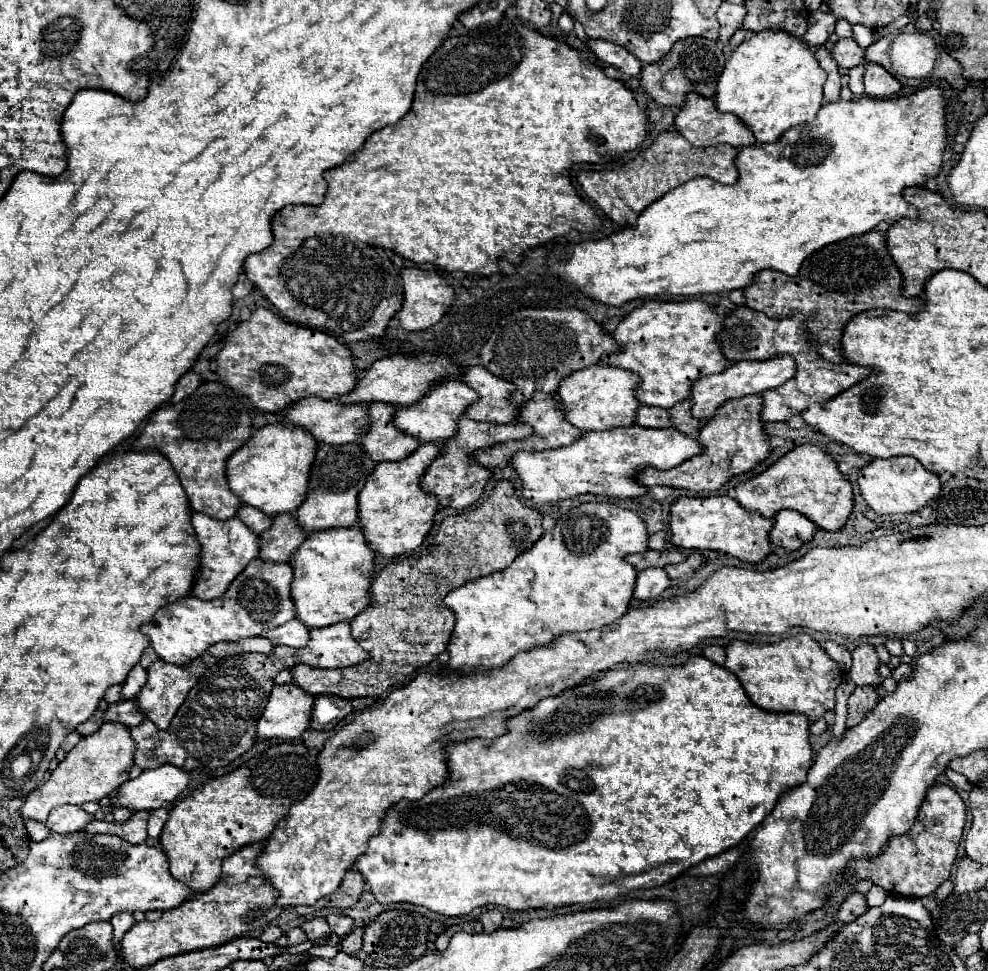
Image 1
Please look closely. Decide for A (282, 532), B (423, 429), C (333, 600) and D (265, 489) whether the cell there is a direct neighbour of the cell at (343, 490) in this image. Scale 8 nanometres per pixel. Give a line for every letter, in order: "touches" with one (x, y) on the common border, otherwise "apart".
A: touches (300, 525)
B: apart
C: touches (332, 527)
D: touches (309, 480)

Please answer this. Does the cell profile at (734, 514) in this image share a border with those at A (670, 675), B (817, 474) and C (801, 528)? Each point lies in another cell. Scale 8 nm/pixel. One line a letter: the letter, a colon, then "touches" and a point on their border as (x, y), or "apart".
A: apart
B: touches (748, 509)
C: touches (769, 533)

